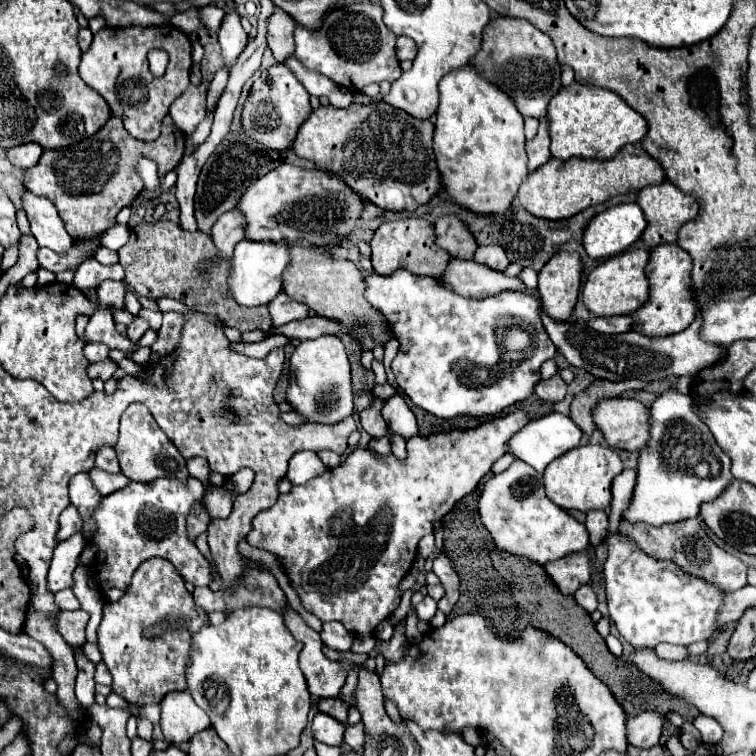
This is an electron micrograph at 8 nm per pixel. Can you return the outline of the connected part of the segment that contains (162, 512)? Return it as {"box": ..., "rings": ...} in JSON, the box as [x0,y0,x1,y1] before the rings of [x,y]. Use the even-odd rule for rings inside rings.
{"box":[92,478,214,590],"rings":[[[162,478],[150,484],[130,482],[126,488],[102,498],[94,512],[98,530],[92,538],[92,542],[100,548],[92,562],[92,568],[100,582],[100,590],[126,590],[130,586],[134,570],[152,556],[170,560],[174,568],[182,574],[182,578],[192,582],[194,586],[210,586],[214,580],[210,564],[200,554],[196,544],[190,542],[186,536],[186,516],[190,512],[190,506],[202,494],[204,486],[198,478],[190,478],[186,480],[186,484],[182,484],[180,480]]]}

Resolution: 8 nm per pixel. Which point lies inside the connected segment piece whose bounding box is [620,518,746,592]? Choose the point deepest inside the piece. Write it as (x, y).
(687, 543)

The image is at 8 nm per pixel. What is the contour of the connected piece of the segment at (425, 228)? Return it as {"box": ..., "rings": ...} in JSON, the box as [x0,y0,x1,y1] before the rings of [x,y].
{"box":[370,218,450,278],"rings":[[[406,218],[406,220],[394,220],[384,222],[374,232],[374,238],[370,240],[372,246],[372,268],[380,276],[390,276],[392,272],[404,268],[416,276],[430,276],[436,278],[444,272],[450,256],[436,246],[434,242],[434,226],[424,218]]]}

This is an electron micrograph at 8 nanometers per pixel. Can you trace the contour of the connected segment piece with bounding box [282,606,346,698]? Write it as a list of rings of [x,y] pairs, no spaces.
[[[290,606],[284,608],[282,618],[288,630],[294,634],[296,640],[304,644],[300,652],[300,670],[306,676],[308,690],[316,698],[330,698],[330,694],[338,694],[346,682],[346,670],[340,662],[332,662],[324,656],[320,646],[320,634],[312,630],[298,612]]]

